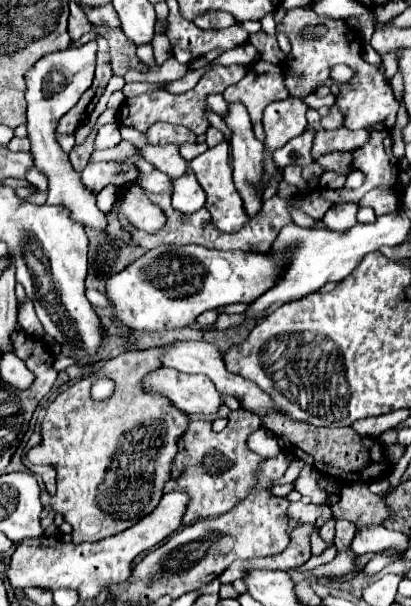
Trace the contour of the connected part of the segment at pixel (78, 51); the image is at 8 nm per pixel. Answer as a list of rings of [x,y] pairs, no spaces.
[[[96,42],[72,46],[70,50],[56,50],[40,58],[26,74],[26,100],[28,100],[28,138],[32,142],[34,164],[48,176],[48,200],[46,204],[64,204],[76,222],[94,230],[106,228],[106,214],[96,206],[96,194],[86,190],[80,182],[80,174],[72,168],[68,154],[54,138],[58,120],[76,106],[80,96],[92,86],[96,70]]]

